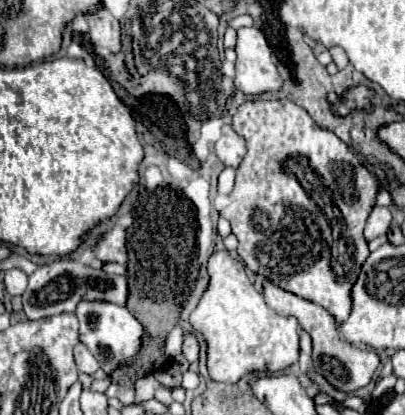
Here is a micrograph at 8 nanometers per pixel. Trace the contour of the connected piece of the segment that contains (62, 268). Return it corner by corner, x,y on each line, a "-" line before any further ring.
55,259
51,263
39,265
29,277
29,287
23,293
23,311
27,319
37,321
43,317
53,317
65,311
75,311
81,299
105,299
117,305
125,305
127,299
127,279
123,275
107,275
101,269
81,265
75,259

